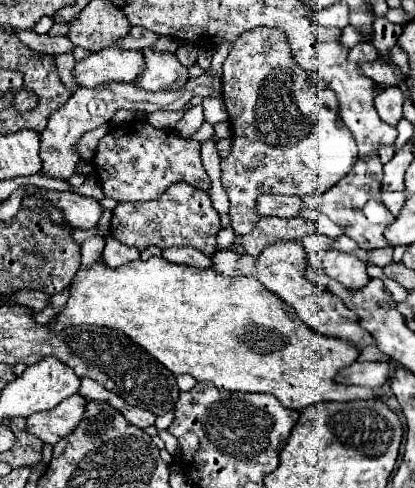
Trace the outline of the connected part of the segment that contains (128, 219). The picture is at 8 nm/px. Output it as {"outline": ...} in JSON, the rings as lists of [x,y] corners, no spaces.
{"outline":[[[175,183],[165,193],[161,193],[153,201],[141,203],[119,203],[113,209],[111,219],[111,235],[129,247],[137,247],[143,251],[149,245],[157,245],[161,249],[167,247],[195,247],[205,255],[213,255],[217,251],[215,235],[219,231],[219,213],[211,205],[211,197],[207,191],[199,191],[187,183]]]}

